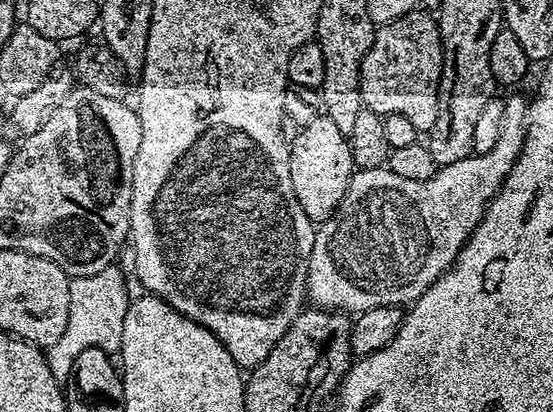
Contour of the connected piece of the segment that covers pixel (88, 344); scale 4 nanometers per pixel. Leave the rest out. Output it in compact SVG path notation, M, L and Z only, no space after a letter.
M110 265L94 276L71 279L70 320L66 320L66 332L62 332L62 337L59 338L58 344L49 346L46 350L50 370L54 372L56 378L67 380L72 371L74 360L78 360L78 356L82 356L82 352L86 352L88 348L102 348L109 352L119 351L122 344L122 320L126 320L130 293L128 294L128 286L124 283L123 272L116 269L115 265Z

